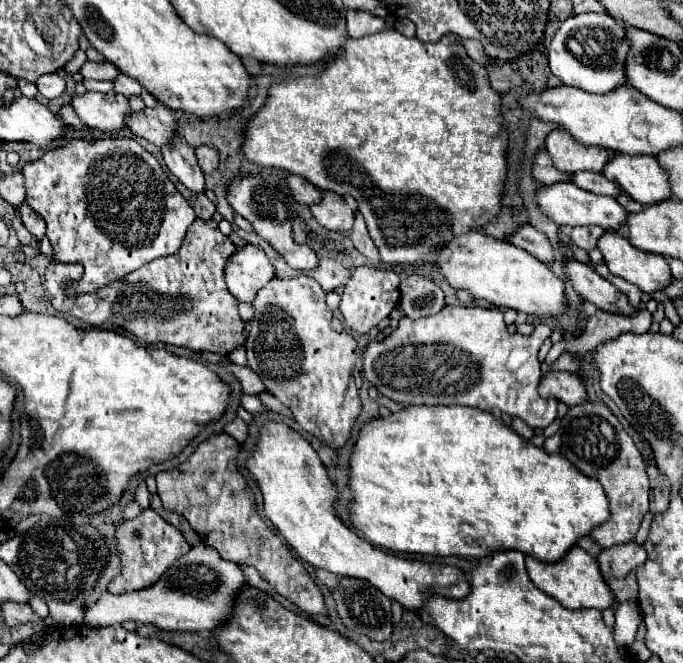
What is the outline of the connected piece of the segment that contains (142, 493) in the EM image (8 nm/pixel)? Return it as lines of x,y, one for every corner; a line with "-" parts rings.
140,480
138,486
136,486
136,492
134,492
134,502
140,506
140,508
148,508
148,498
150,498
150,492
146,488
146,482

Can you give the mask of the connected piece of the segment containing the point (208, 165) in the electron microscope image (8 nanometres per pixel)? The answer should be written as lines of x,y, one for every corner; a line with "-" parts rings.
198,146
196,148
196,158
198,158
198,166
202,168
204,174
212,172
218,166
218,152
214,152
214,148

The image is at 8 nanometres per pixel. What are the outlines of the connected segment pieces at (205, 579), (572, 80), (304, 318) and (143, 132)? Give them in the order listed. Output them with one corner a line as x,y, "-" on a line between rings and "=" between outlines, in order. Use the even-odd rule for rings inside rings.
206,544
192,546
188,554
178,558
174,566
152,586
136,590
136,592
122,592
110,594
102,592
102,596
84,610
84,624
88,626
110,626
110,624
124,624
128,620
140,624
154,624
162,630
214,630
218,624
226,620
230,614
232,600
244,584
244,576
236,562
222,560
214,548
=
578,14
570,16
562,22
562,26
552,36
548,48
548,68
554,76
562,80
564,86
574,86
584,92
610,92
626,82
624,70
620,72
620,64
624,64
628,44
624,40
624,26
616,22
608,14
=
306,274
294,278
272,278
256,292
252,308
254,318
248,322
246,338
248,366
262,378
266,390
294,414
296,422
306,432
314,434
330,448
340,448
348,440
354,420
360,414
358,386
352,378
356,340
348,334
344,324
328,310
326,294
320,284
=
158,104
156,108
144,108
126,116
126,126
136,136
146,138
156,146
164,146
176,132
176,116
164,104

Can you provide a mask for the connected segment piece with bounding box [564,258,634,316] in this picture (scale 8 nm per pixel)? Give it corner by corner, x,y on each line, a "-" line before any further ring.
566,258
564,260
564,274
572,282
572,288
588,302
598,306
600,310
614,312
614,314
634,314
634,308
628,304
628,298
608,280
604,280
596,270
590,266

